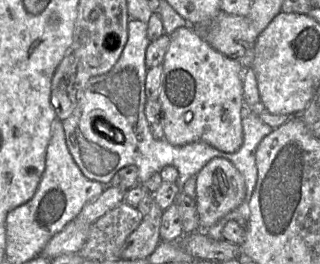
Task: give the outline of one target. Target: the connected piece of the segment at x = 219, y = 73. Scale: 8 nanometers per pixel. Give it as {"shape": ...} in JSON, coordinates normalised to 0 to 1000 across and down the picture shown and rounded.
{"shape":[[[594,95],[553,106],[538,129],[528,133],[528,152],[531,167],[506,239],[506,322],[500,326],[494,367],[509,432],[509,527],[541,553],[569,553],[591,542],[634,538],[703,580],[731,580],[744,572],[759,542],[756,451],[763,443],[769,409],[759,379],[759,277],[766,261],[744,231],[716,223],[713,216],[666,186],[644,155],[619,136],[619,129]]]}

